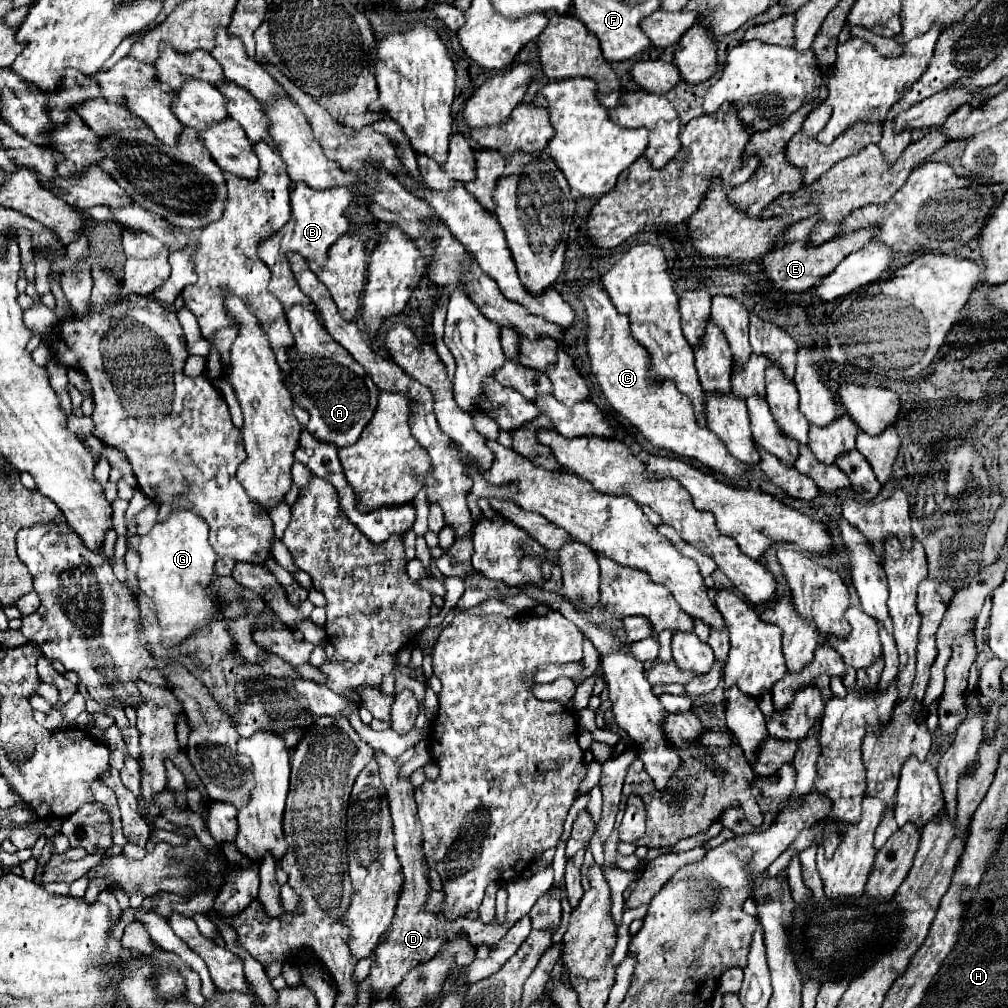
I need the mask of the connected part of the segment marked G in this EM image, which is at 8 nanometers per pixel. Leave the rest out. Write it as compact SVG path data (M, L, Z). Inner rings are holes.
M171 510L165 520L159 520L149 534L141 536L139 556L141 564L137 570L139 588L143 594L151 596L157 604L159 624L163 628L161 642L165 646L175 646L187 638L195 628L203 626L211 618L223 618L217 608L217 600L205 592L213 576L213 564L217 554L207 542L209 526L201 516L189 510Z

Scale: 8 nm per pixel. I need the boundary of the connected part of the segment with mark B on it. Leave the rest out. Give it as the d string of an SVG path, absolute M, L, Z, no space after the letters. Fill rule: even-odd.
M297 182L295 188L291 188L291 218L289 218L289 222L281 228L281 232L275 232L273 236L269 236L269 240L261 240L261 248L259 248L261 260L271 270L269 290L281 300L281 304L285 308L289 308L293 304L303 304L303 306L311 304L309 298L301 292L297 280L293 280L293 272L287 262L287 252L297 252L307 260L315 260L317 264L323 264L329 246L341 234L345 234L349 230L351 218L349 218L347 210L353 204L353 200L355 200L355 194L345 186L315 190L315 188L309 188L307 184Z

